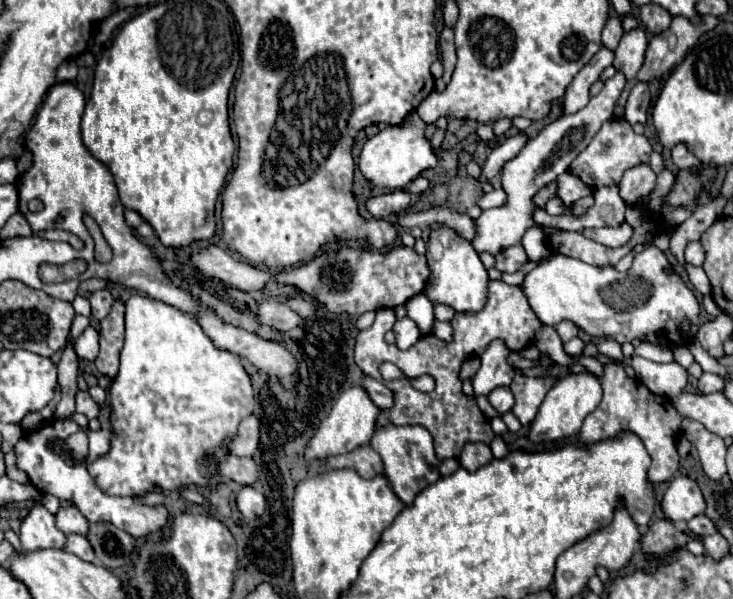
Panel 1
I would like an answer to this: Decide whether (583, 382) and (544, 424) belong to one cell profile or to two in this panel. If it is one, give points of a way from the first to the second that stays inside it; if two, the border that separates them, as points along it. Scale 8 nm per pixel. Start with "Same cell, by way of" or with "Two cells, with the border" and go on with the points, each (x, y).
Same cell, by way of (574, 393)

